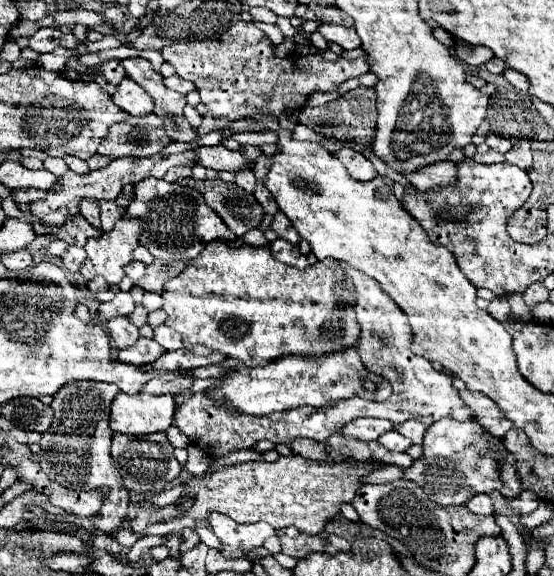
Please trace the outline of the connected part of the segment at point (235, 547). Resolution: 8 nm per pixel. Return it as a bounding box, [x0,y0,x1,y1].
[209,513,275,557]

